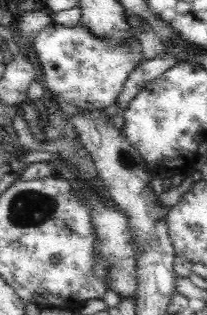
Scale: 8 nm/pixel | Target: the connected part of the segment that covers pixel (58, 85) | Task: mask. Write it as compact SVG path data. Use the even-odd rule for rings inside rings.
M53 22L40 30L33 41L47 82L46 89L61 96L65 102L87 111L111 106L128 76L143 62L137 35L131 36L125 44L107 42L97 38L80 22L72 27Z

